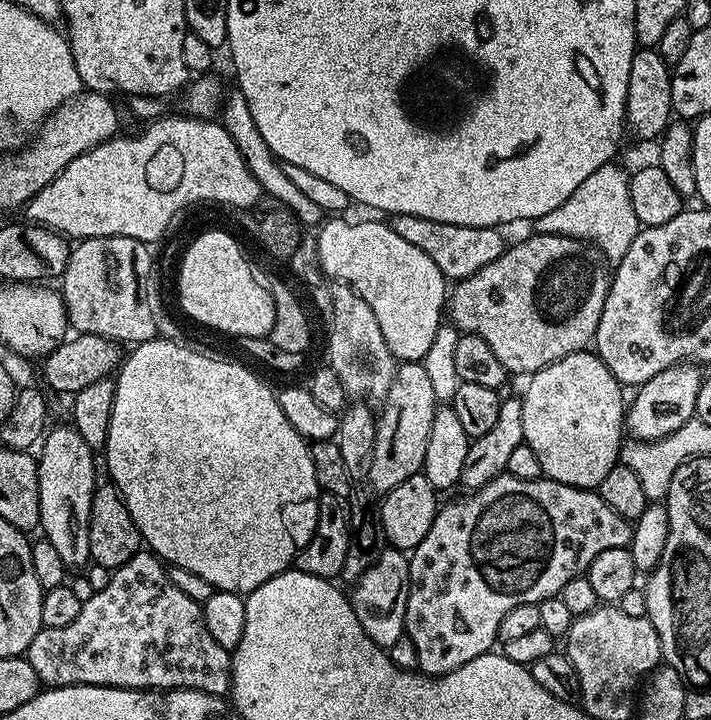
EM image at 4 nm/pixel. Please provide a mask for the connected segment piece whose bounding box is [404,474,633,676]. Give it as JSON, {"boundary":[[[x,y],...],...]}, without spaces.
{"boundary":[[[498,475],[490,482],[482,485],[481,488],[464,494],[468,496],[462,497],[461,500],[452,500],[445,508],[443,505],[437,511],[426,538],[422,538],[422,542],[418,542],[418,546],[411,549],[408,556],[412,585],[410,586],[410,598],[406,606],[404,631],[414,642],[414,648],[418,650],[416,668],[423,672],[425,676],[444,676],[447,672],[453,672],[456,668],[466,666],[466,662],[493,651],[494,645],[497,643],[498,626],[502,626],[502,618],[506,618],[506,614],[510,614],[510,610],[514,610],[514,606],[540,604],[546,598],[559,596],[561,590],[566,586],[566,582],[583,577],[587,573],[590,562],[594,562],[594,558],[598,558],[598,554],[602,554],[602,550],[628,548],[631,545],[633,525],[621,516],[617,516],[614,510],[610,510],[610,506],[606,506],[606,502],[601,498],[599,491],[575,488],[569,484],[547,478],[527,480],[524,476],[508,475]]]}

